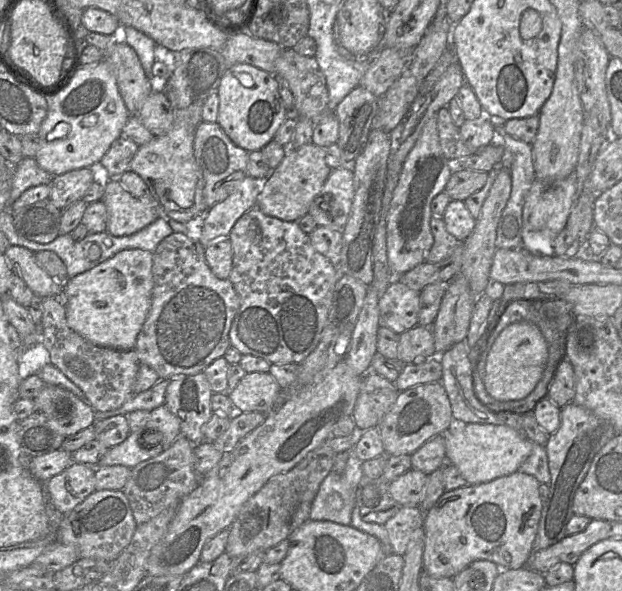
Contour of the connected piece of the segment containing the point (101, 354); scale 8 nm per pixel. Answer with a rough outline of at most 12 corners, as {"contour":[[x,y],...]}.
{"contour":[[62,296],[41,298],[51,363],[94,411],[134,395],[135,349],[92,343],[68,326]]}

